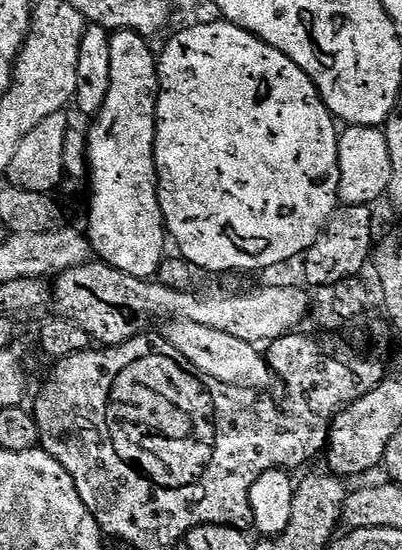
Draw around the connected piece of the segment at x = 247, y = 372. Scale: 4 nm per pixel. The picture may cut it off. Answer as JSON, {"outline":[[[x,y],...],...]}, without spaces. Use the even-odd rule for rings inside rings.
{"outline":[[[171,321],[164,327],[166,327],[163,333],[167,341],[166,346],[179,357],[187,355],[193,363],[197,363],[197,367],[215,375],[219,384],[264,391],[263,389],[269,388],[271,381],[273,382],[273,374],[267,365],[266,358],[254,344],[193,322]]]}

